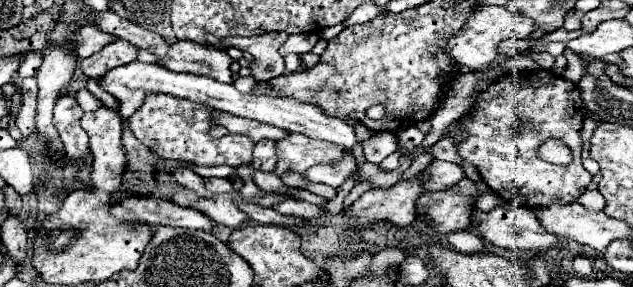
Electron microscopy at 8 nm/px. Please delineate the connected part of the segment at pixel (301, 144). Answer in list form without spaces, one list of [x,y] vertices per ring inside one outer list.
[[[288,134],[282,140],[276,140],[278,154],[278,176],[282,178],[288,172],[304,172],[316,164],[332,164],[344,156],[344,148],[314,140],[304,134]]]

